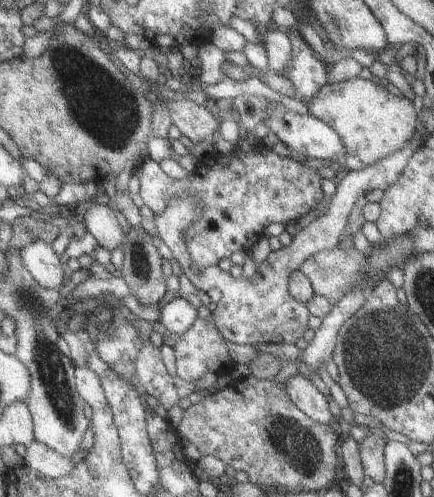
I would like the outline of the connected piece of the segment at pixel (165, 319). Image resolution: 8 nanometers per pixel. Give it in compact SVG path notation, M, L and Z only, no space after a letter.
M184 296L174 297L159 310L158 324L165 328L167 333L183 334L195 320L196 309L185 301Z

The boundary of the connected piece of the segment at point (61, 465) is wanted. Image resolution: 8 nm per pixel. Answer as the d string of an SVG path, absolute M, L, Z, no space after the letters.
M31 440L25 448L24 465L35 470L41 476L49 478L61 478L67 476L73 470L73 462L63 458L61 454L49 450L47 446Z

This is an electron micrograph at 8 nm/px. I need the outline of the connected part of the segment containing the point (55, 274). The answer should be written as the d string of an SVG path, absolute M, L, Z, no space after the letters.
M34 240L17 249L17 256L21 256L21 264L25 264L31 278L43 288L51 289L63 286L63 272L59 257L51 245L41 240Z

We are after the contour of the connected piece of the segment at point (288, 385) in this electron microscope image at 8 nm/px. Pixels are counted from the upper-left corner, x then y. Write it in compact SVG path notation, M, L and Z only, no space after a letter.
M298 373L284 381L285 394L305 416L319 424L331 424L333 416L329 413L325 396L305 376Z

